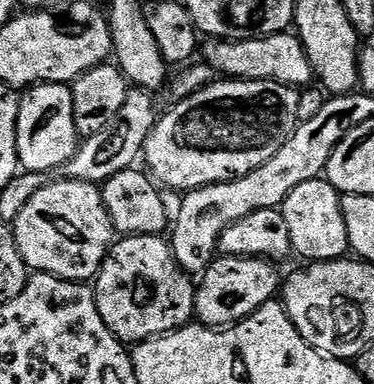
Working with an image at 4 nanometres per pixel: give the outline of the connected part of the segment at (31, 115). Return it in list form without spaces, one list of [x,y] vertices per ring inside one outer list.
[[[43,82],[40,86],[29,87],[21,95],[16,124],[16,148],[21,169],[41,174],[61,171],[63,164],[72,160],[79,145],[71,87],[61,82]]]

